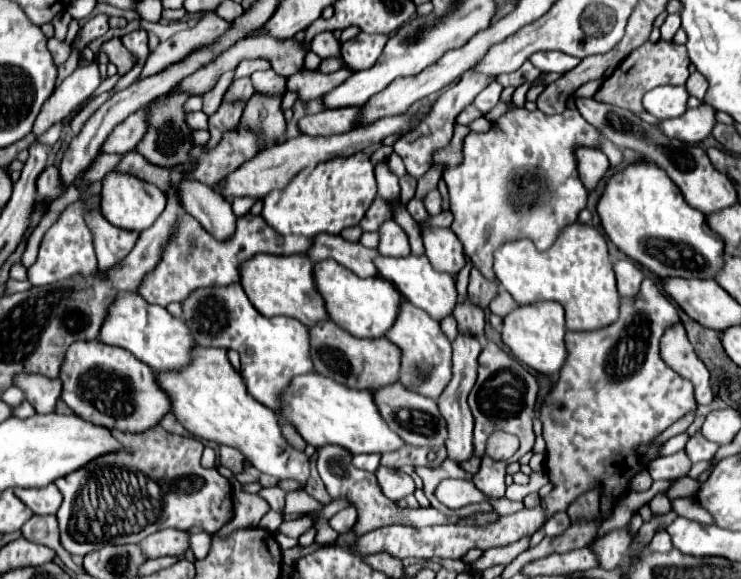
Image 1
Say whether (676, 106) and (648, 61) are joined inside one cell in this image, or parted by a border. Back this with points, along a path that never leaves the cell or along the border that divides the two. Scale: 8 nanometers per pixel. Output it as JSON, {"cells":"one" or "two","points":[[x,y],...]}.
{"cells":"two","points":[[645,111],[645,107],[643,106],[643,98],[648,91],[651,91],[652,89],[655,89],[656,87],[662,85],[685,86]]}

